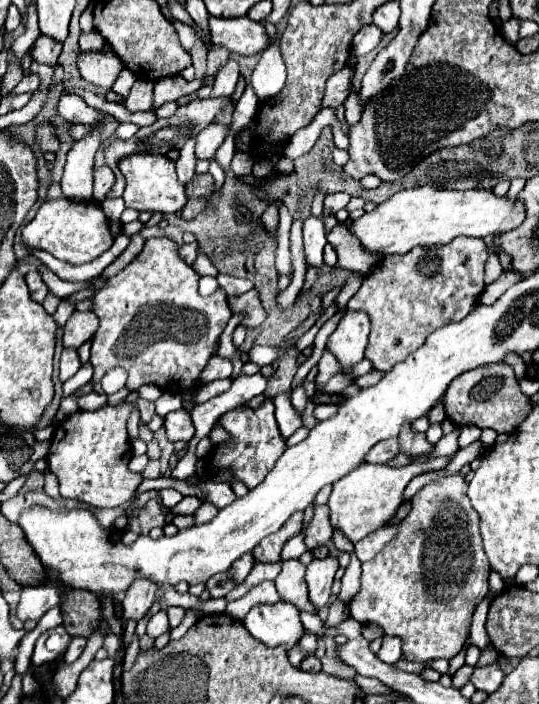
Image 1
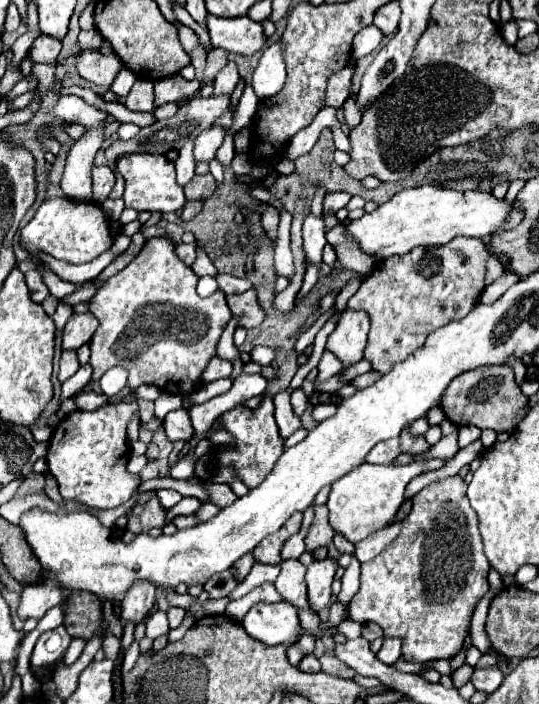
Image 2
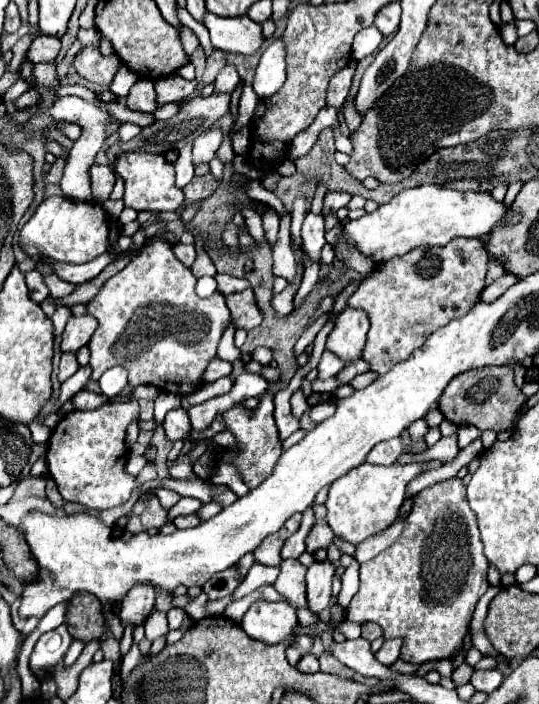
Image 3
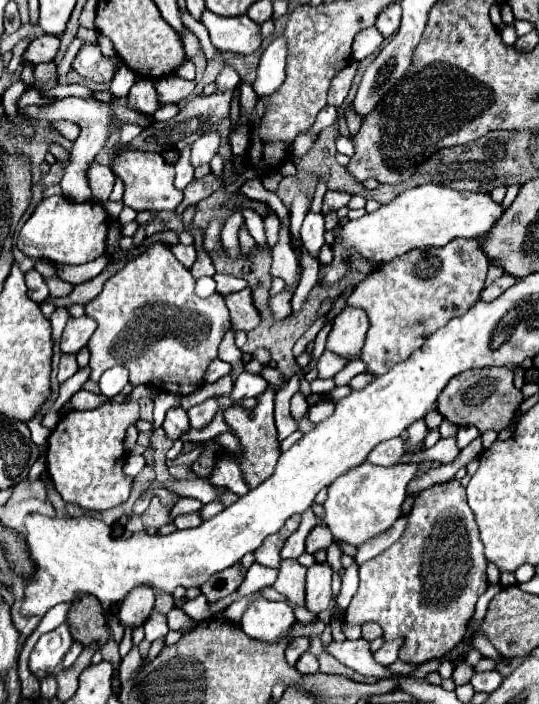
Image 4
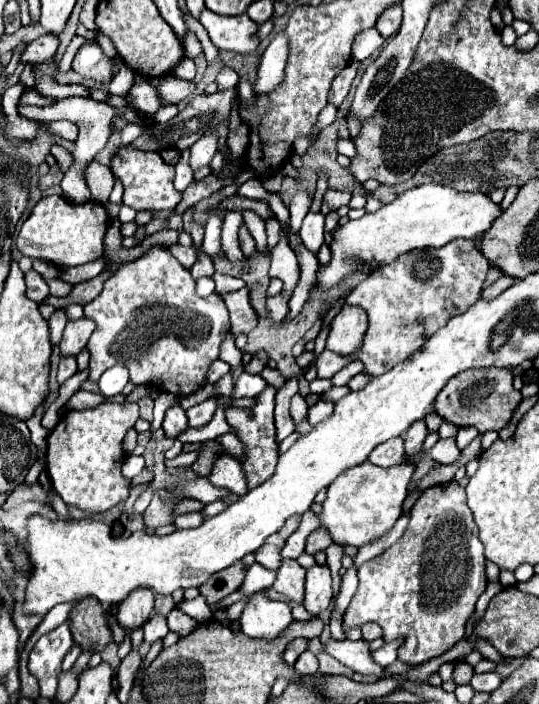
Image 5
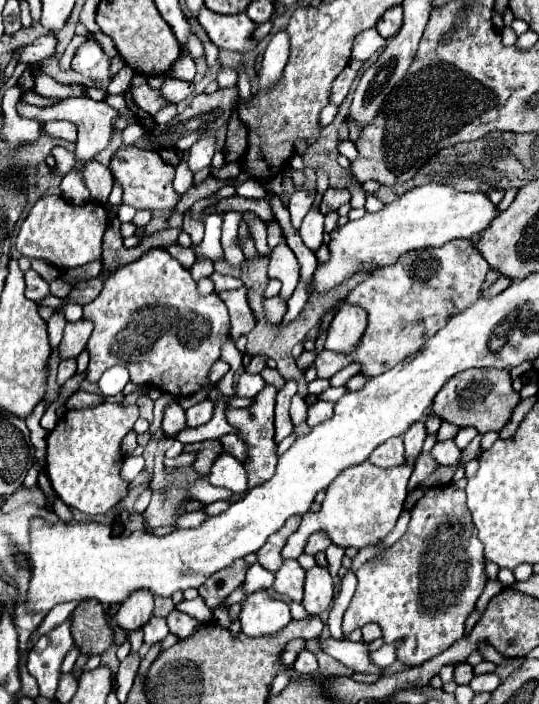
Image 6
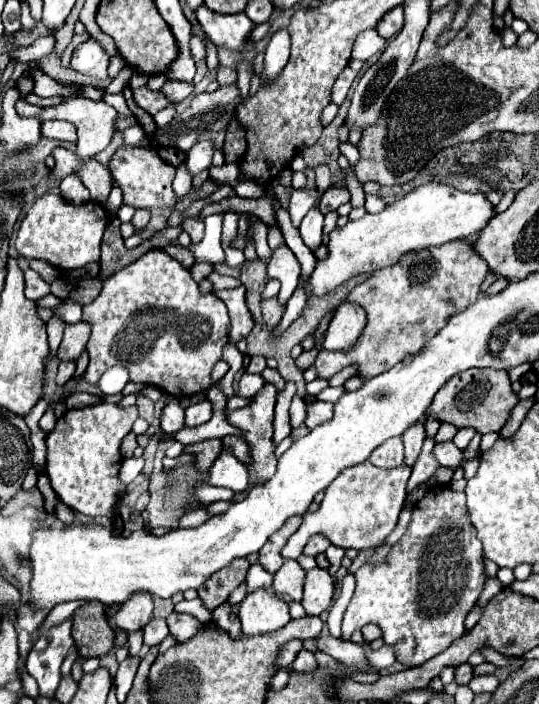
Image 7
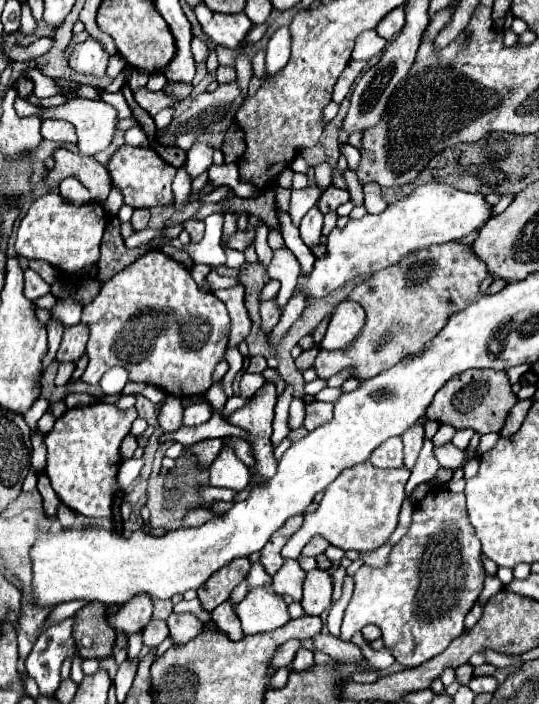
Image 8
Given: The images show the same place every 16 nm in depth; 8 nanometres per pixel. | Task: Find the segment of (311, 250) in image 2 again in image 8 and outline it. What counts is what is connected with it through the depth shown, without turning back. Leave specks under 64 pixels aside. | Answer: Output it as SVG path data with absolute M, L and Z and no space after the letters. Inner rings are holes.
M314 206L312 210L308 210L308 214L302 218L302 224L300 224L300 236L304 240L304 244L308 248L314 248L320 244L320 238L322 238L322 212Z

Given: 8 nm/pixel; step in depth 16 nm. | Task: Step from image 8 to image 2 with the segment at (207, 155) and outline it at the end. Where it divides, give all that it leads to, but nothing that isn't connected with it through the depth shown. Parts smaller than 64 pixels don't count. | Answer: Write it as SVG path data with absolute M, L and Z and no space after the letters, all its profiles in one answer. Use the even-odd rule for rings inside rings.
M214 124L212 128L206 128L204 132L198 134L196 138L196 146L194 146L194 158L198 160L212 160L216 148L222 144L224 136L228 134L228 130L224 126Z

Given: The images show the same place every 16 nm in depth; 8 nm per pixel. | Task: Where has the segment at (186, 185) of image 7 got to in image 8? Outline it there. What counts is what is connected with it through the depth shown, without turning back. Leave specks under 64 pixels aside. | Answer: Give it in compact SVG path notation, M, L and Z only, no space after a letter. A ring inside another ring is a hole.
M180 166L178 172L176 172L176 178L174 178L174 196L176 196L176 204L174 208L178 210L180 204L186 200L186 196L190 194L190 184L192 184L192 178L188 176L186 168Z

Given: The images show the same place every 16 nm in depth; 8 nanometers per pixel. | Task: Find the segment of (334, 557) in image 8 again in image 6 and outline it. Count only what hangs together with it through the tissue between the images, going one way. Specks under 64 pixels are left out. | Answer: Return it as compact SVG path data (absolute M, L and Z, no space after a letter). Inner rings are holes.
M331 544L325 551L326 558L328 561L328 569L333 579L333 588L336 593L340 588L340 578L338 577L337 572L342 567L342 558L345 555L345 551L342 547L335 544Z

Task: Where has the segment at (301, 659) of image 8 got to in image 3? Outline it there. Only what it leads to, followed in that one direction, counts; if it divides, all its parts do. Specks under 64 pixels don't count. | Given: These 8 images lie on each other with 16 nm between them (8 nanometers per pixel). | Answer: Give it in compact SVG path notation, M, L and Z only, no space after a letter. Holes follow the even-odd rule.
M314 654L304 656L304 660L300 660L300 666L296 666L300 672L318 672L320 670L320 662Z

